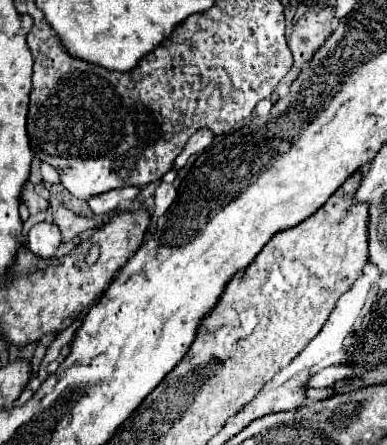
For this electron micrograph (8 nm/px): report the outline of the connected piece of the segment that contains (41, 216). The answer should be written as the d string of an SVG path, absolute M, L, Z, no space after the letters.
M44 211L44 212L40 212L36 215L30 216L23 224L23 231L22 231L22 235L23 235L23 243L26 242L27 240L27 233L29 232L30 228L32 228L32 226L34 226L34 224L37 224L39 222L43 222L46 221L49 217L49 211Z

